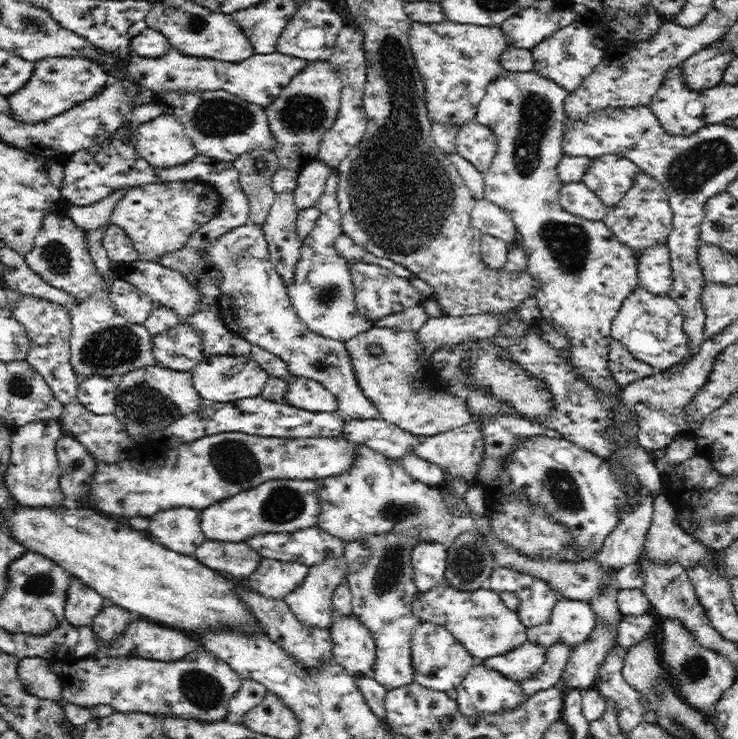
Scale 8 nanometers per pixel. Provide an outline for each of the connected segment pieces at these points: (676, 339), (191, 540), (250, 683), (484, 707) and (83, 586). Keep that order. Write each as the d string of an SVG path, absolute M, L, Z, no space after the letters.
M639 286L623 300L611 324L613 339L620 342L637 361L650 365L655 373L671 370L688 360L696 350L684 326L683 310L671 296L657 297Z
M163 510L164 514L154 514L150 522L152 534L158 536L162 544L180 554L192 556L194 550L204 542L200 530L200 516L196 510Z
M238 673L238 676L240 687L235 694L230 696L227 705L227 718L242 722L244 716L254 706L257 706L258 702L263 698L265 687L262 683L246 678L242 674Z
M474 660L462 683L457 687L460 711L466 715L513 710L525 702L518 681L487 665L486 660Z
M68 573L65 598L65 617L74 625L92 624L94 614L104 604L105 598L75 574Z

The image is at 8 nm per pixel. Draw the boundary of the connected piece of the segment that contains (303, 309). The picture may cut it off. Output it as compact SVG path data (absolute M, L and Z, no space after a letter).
M332 169L327 178L323 198L317 204L322 211L320 220L302 242L300 256L293 278L285 282L286 290L299 319L308 327L326 338L348 341L356 334L372 327L368 319L356 313L352 302L352 281L350 281L348 262L336 250L335 241L343 234L341 215L337 210L336 190L337 169Z

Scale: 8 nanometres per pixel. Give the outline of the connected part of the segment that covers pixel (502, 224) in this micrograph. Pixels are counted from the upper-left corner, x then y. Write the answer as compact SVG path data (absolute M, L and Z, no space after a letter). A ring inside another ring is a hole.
M483 197L478 199L475 204L472 222L482 234L492 234L506 243L513 243L516 240L518 230L512 218L508 217L508 214L497 204L489 202Z

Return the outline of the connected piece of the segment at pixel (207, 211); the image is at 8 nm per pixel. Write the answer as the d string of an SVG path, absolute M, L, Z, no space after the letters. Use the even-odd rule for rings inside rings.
M166 181L132 187L114 208L111 222L126 231L141 262L160 262L184 247L189 236L213 220L218 210L218 193L205 183Z

